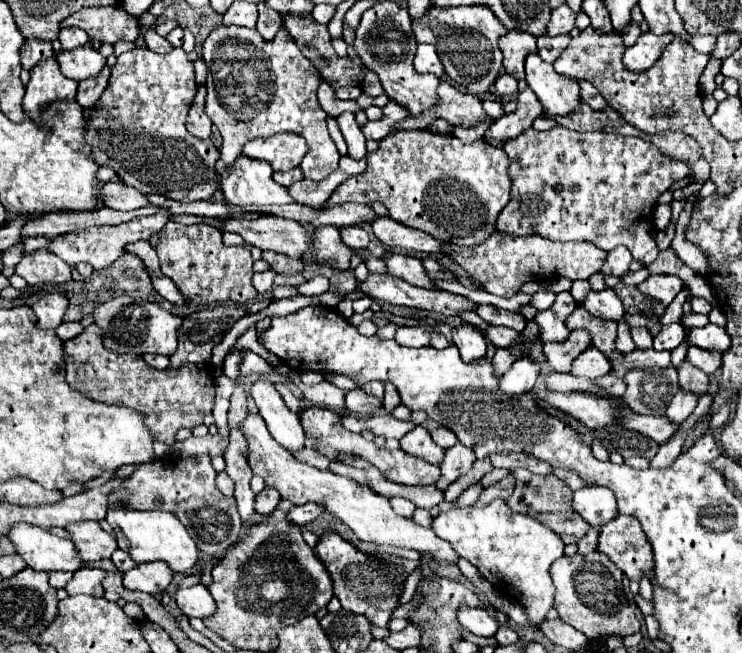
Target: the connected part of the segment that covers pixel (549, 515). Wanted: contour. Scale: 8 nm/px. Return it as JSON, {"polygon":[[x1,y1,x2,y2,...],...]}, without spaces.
{"polygon":[[515,469,511,473,515,477,515,489,513,489,511,497,505,499,505,503,509,505,511,511,537,519,551,531,559,533,565,545,577,543,589,531,589,525,571,509,571,493,573,491,563,481,559,481,555,475,535,475,527,469]]}

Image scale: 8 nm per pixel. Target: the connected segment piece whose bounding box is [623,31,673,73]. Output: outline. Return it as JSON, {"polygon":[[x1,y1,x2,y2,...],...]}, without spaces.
{"polygon":[[643,33,633,47,629,47,623,55,623,65,635,73,649,69,663,53,663,49,673,41,671,33,655,35,655,33]]}

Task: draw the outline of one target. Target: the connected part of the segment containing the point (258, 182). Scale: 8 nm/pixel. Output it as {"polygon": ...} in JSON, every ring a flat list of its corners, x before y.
{"polygon":[[247,157,237,159,237,163,231,167,231,171,223,177,223,183,221,183,225,199,231,201,233,205,239,205,239,207,259,207,259,211,257,211,259,215,261,215,261,209,271,203,291,203,293,199,289,197,287,189,277,185,271,175,273,175,273,169,265,161,247,159]]}

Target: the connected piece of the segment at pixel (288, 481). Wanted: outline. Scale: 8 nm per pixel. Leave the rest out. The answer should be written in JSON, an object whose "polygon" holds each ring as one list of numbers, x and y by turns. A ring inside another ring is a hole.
{"polygon":[[249,413,243,423,241,431,247,439,247,459,249,467,255,475,265,479,267,487,273,487,281,493,283,499,291,501,293,505,303,505,303,503,319,503,327,513,337,515,361,541,373,541,373,543,385,543,385,545,395,545,395,547,405,547,419,551,421,555,429,553,433,561,437,563,449,563,457,565,459,555,453,551,451,543,439,539,435,531,417,525,415,521,401,517,393,511,389,499,383,495,373,493,369,487,361,487,355,481,347,477,339,477,331,471,319,471,299,459,295,459,285,447,281,447,267,431,265,421,259,413]]}

